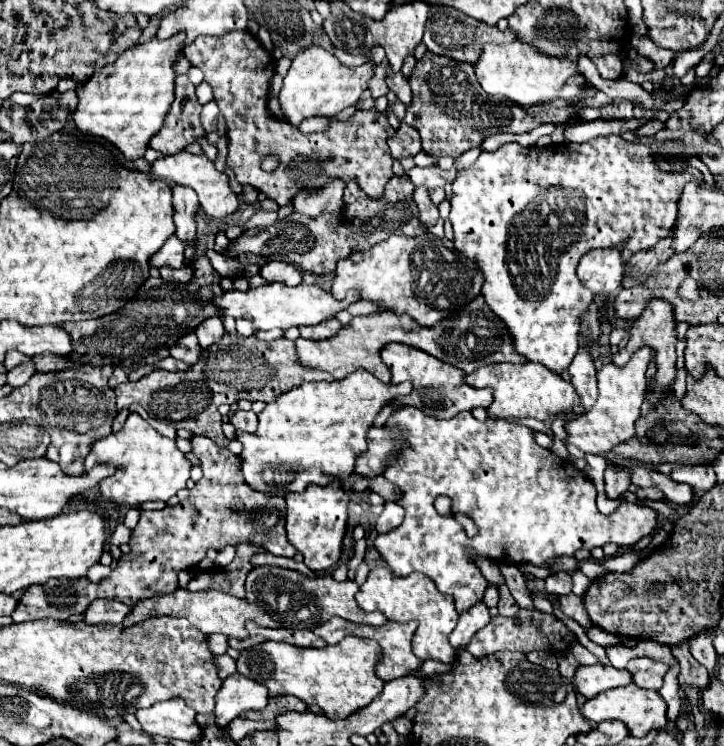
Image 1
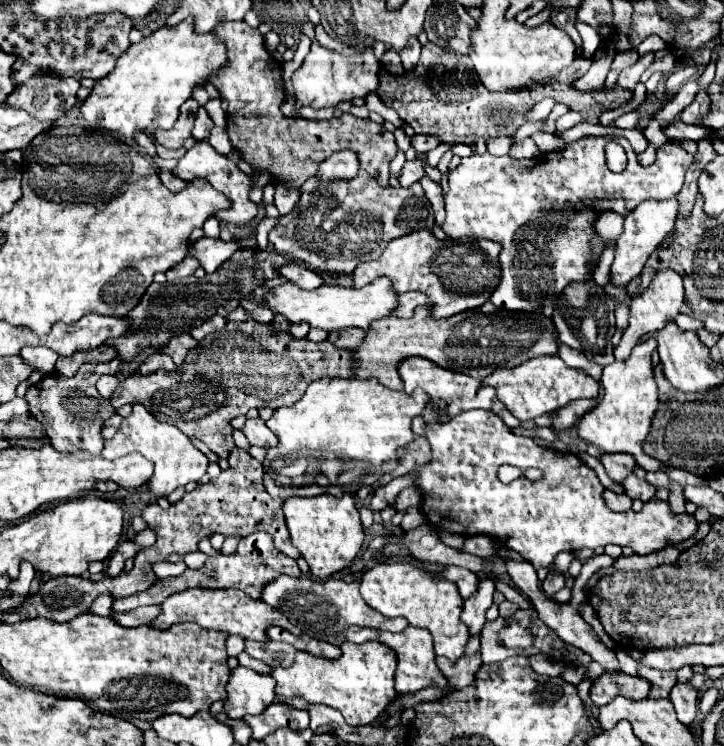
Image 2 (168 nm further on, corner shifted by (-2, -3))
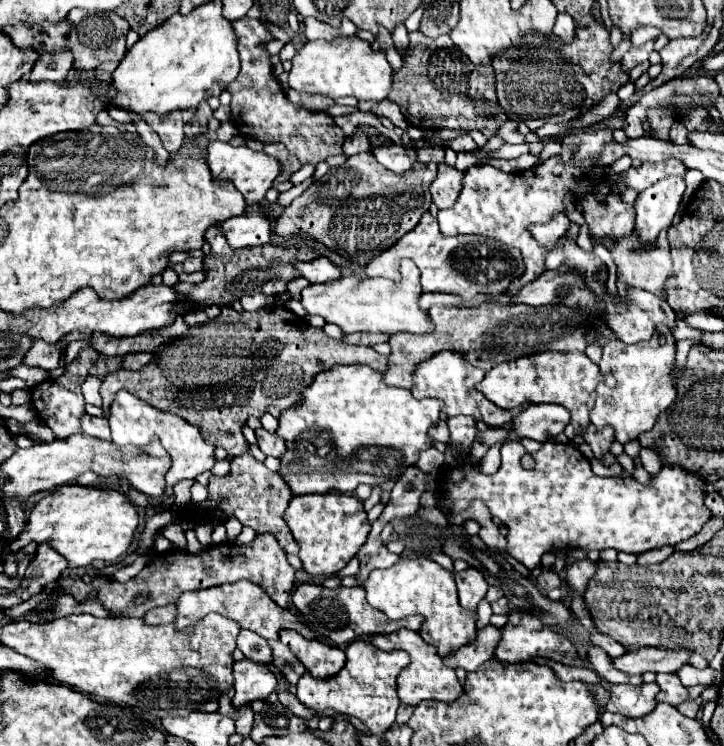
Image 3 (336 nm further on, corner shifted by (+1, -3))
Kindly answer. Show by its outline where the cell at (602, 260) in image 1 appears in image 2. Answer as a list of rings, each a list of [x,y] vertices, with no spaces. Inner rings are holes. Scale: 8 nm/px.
[[[670,198],[670,200],[644,200],[642,204],[636,206],[636,210],[632,210],[624,218],[626,230],[616,240],[615,258],[609,272],[609,278],[616,286],[626,286],[630,280],[640,276],[648,256],[674,230],[676,218],[678,218],[678,200],[676,198]]]

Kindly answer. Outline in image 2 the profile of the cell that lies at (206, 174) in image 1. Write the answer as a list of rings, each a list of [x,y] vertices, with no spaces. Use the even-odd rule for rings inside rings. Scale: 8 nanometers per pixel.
[[[206,140],[196,142],[180,160],[178,166],[172,170],[178,178],[182,178],[184,182],[190,182],[194,178],[206,178],[216,190],[220,190],[222,194],[228,194],[228,198],[232,200],[232,208],[228,208],[228,212],[218,212],[216,218],[220,222],[228,222],[228,224],[248,224],[256,214],[258,214],[258,204],[250,200],[250,190],[254,186],[254,178],[246,172],[242,172],[236,162],[232,162],[228,156],[218,154]]]

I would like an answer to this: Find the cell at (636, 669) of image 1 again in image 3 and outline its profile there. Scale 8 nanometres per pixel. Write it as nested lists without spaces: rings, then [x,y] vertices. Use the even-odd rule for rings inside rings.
[[[657,674],[657,680],[659,684],[659,694],[657,694],[657,702],[667,702],[671,706],[677,706],[685,700],[691,700],[691,698],[697,698],[707,686],[693,686],[693,688],[685,688],[681,682],[679,682],[679,676],[677,674]]]

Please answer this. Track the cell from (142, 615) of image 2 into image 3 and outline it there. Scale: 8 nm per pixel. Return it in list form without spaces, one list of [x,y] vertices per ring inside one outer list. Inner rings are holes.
[[[165,604],[161,608],[153,608],[149,610],[143,620],[149,624],[171,624],[175,618],[175,606],[173,604]]]

